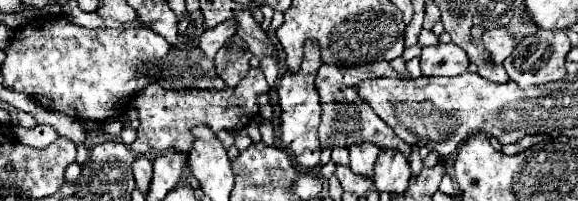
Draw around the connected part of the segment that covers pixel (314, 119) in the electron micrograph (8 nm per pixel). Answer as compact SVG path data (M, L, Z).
M307 41L305 57L303 57L299 71L295 71L295 73L287 71L281 77L281 81L279 81L281 85L277 89L279 105L283 109L283 113L281 113L281 143L295 155L295 161L303 169L315 167L319 163L319 155L321 155L321 145L319 145L319 135L317 135L317 127L319 127L319 119L321 119L321 103L319 103L317 87L315 87L315 75L321 65L323 63L321 63L319 45L315 45L315 41Z

